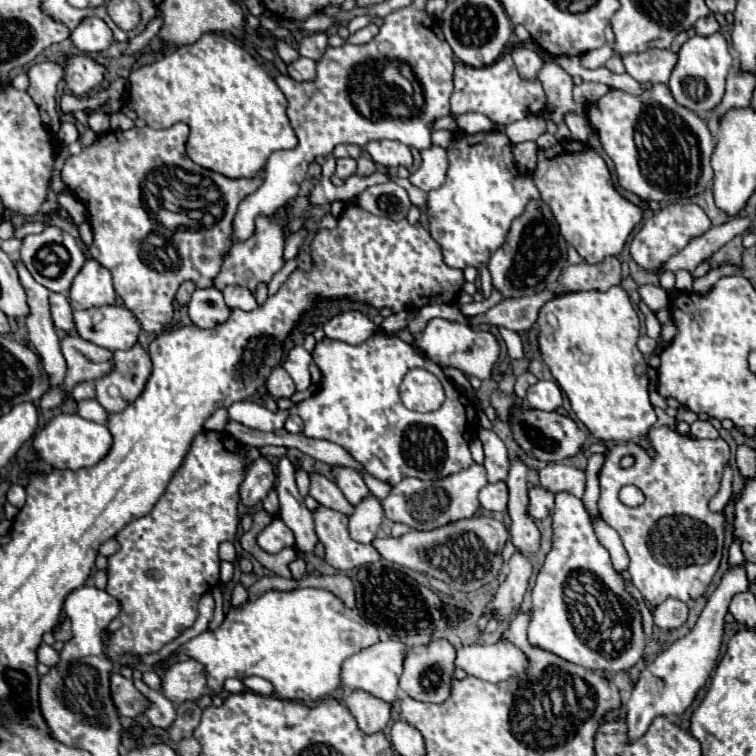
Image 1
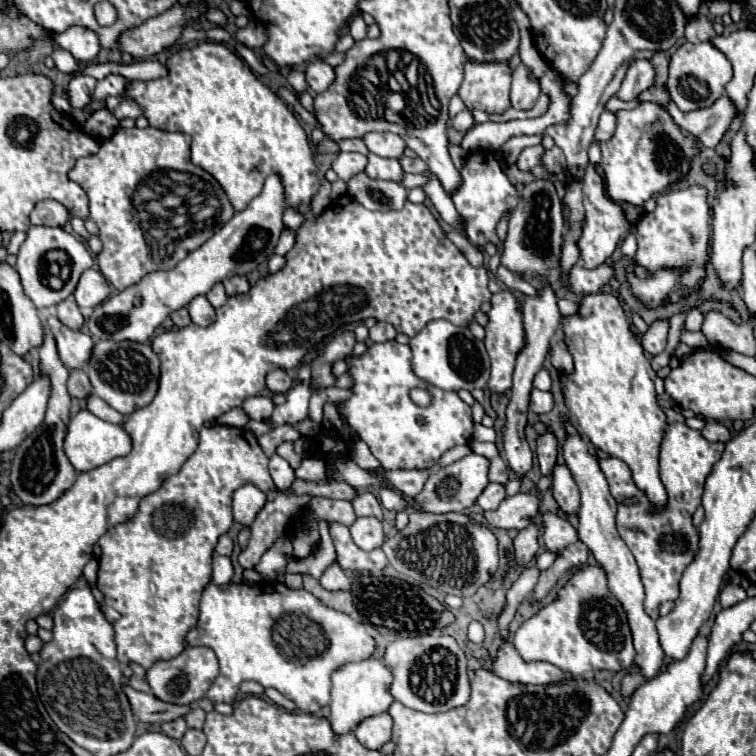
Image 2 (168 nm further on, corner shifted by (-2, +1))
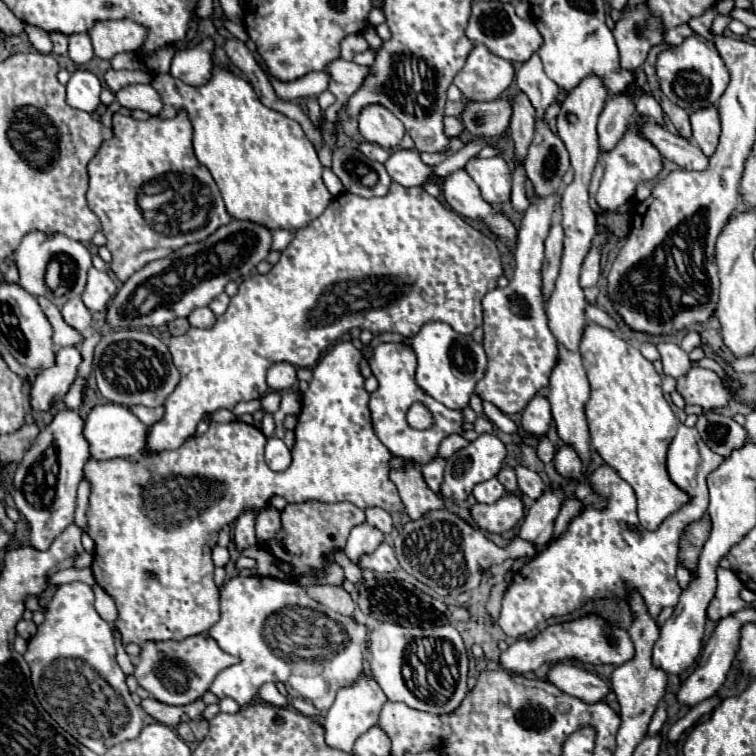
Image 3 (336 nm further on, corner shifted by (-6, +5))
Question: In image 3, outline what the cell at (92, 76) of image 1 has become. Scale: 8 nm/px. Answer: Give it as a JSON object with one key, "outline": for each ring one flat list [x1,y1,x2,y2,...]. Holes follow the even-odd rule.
{"outline":[[75,70,67,82,67,104,83,110,83,112,95,112,95,108,101,104,101,82,99,78,89,70]]}

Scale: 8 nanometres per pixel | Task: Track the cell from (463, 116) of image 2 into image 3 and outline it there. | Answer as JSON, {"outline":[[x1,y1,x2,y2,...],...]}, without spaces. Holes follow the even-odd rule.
{"outline":[[447,116,445,118,445,134,451,136,451,138,455,138,461,132,463,132,463,122,459,118,455,118,455,116]]}

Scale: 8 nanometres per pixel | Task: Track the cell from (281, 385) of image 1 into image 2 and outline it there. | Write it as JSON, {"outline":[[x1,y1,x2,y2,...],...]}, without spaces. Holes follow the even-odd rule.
{"outline":[[271,370,267,374,267,388,273,394,285,394,291,388,291,378,285,370]]}

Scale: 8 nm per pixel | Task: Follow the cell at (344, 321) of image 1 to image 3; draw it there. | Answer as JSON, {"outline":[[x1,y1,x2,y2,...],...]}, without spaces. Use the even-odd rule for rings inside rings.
{"outline":[[337,342,335,346,331,346,331,350,327,350,319,362,315,364,313,368,313,380,309,382,309,390,303,394,303,406,301,406,301,412,297,414,297,426,295,427,295,448,293,448,293,464,285,470,285,472,273,472,267,464,265,464,265,458,263,458,263,448,265,448,265,442,267,438,261,434,259,428,251,426,251,424,245,424,241,420,233,420,233,422,227,422,227,424,217,424,213,422,209,426,209,430,201,436,195,436,191,440,187,440,181,448,177,450,169,450,169,452,161,452,157,456,139,456,135,462,131,460,105,460,101,464,97,464,95,460,89,460,85,464,85,478,91,482,91,494,89,494,89,512,87,512,87,518,89,518,89,528,87,528,87,534,93,538,95,542,95,556,93,556,93,574,95,574,95,580,97,584,115,600,117,608,119,608,119,618,113,622,113,628,121,634,121,644,127,646,127,644,139,644,143,646,145,642,167,642,167,640,175,640,175,642,181,642,189,636,195,636,195,634,203,634,207,632,217,620,219,620,219,590,213,582,213,560,211,560,211,550,215,548,217,544,217,534,223,526,231,524,237,520,237,516,245,510,245,508,253,508,253,510,261,510,269,504,271,496,283,496,287,502,305,502,305,500,319,500,319,502,351,502,359,508,369,508,369,506,379,506,379,508,385,508,387,512,403,512,403,504,401,504,401,498,397,494,397,488,395,484,389,480,389,458,393,456,375,436,373,432,373,424,371,424,371,414,369,414,369,408,367,408,367,400,369,400,369,394,365,392,363,388,363,376,359,374,359,362,361,362,361,350,357,350,351,342]]}

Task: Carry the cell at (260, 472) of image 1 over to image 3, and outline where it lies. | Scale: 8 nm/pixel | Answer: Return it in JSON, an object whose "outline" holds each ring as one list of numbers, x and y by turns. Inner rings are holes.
{"outline":[[247,508,235,524,235,544,239,550,255,544,255,510]]}

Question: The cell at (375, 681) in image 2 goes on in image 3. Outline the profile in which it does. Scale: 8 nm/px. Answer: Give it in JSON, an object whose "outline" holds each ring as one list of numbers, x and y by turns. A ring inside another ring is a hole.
{"outline":[[361,672,359,678,351,686,343,686,337,692,337,698,335,698,333,706,329,708,329,712,325,716,325,722,323,722,325,742,331,748,351,752,355,740,379,722,379,714,381,714,381,708,383,708,385,702,387,702,387,696,385,696,385,692,381,692,381,686,373,678,373,674,371,672]]}

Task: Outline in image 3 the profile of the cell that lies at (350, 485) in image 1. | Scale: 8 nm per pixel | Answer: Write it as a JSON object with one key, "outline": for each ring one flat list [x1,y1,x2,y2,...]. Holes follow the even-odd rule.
{"outline":[[367,508,365,510,365,516,367,516,367,522,375,528,379,528,383,534,389,534,391,528,393,528,393,522,391,522,391,514,383,508]]}

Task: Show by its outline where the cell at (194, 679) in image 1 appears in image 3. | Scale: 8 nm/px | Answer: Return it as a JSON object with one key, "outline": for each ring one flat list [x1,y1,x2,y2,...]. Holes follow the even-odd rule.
{"outline":[[197,634,183,642,149,642,141,648,139,662,135,666,135,678,153,698,165,704,183,706,199,700,215,680,215,676,237,660,223,652,209,634]]}

